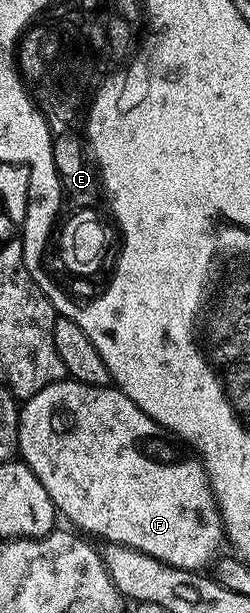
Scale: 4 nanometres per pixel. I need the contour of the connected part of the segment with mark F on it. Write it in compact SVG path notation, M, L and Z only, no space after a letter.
M71 380L55 382L46 388L42 388L33 398L27 399L20 407L18 444L20 445L19 457L32 469L34 476L38 476L38 480L42 480L42 488L46 488L46 492L50 492L50 500L55 504L57 511L63 517L65 514L73 522L71 525L77 531L83 532L93 539L105 538L105 543L113 546L128 546L131 550L149 554L150 557L164 562L167 566L193 572L203 571L205 569L203 566L210 565L215 560L220 545L223 544L224 540L226 542L225 520L221 514L216 493L212 489L212 479L208 477L203 462L191 453L189 453L190 455L184 454L183 448L185 449L185 447L169 431L158 425L153 418L146 416L146 412L142 412L142 408L138 408L138 404L134 404L134 400L130 400L119 388L87 386L81 382Z

